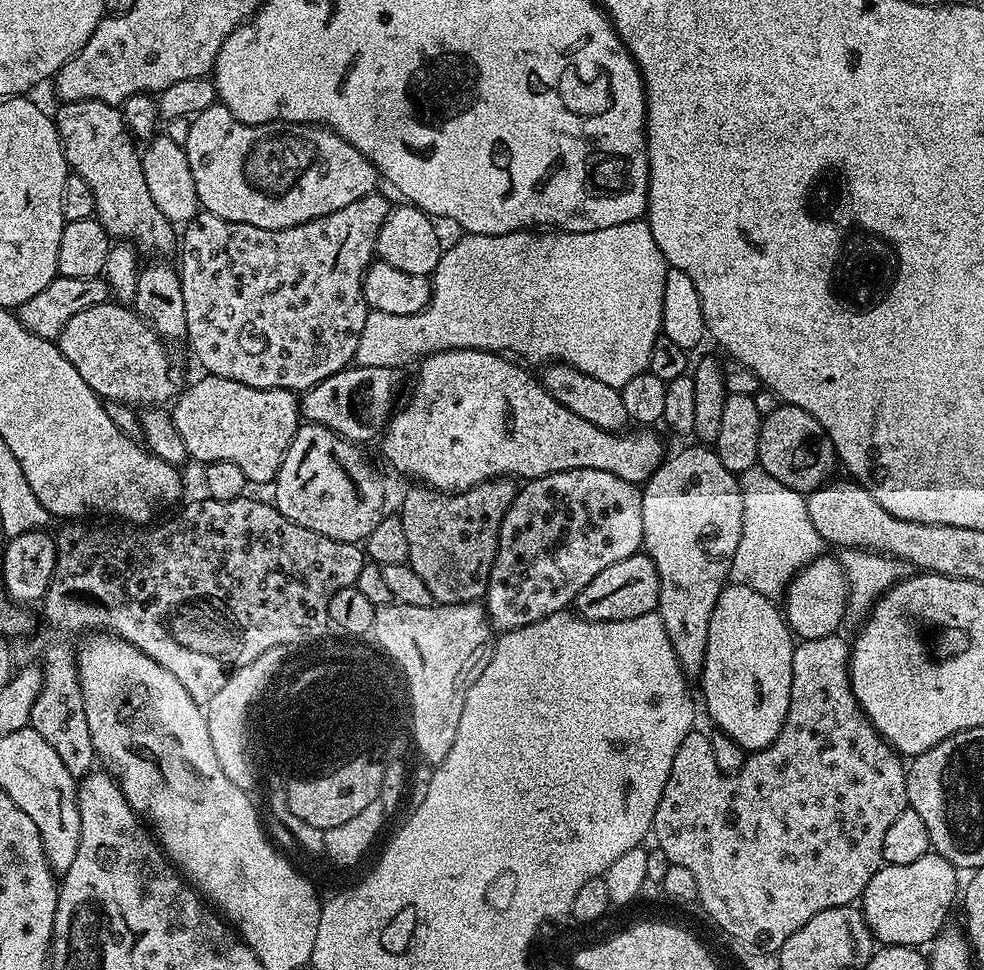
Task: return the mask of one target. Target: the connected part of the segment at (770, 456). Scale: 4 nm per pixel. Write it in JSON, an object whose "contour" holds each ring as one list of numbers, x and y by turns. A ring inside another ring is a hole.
{"contour":[[781,403,779,407,761,419,758,438,759,467,764,468,770,478,778,478,782,486,790,486,790,490,795,492,810,493,829,483,833,475,831,472,838,468,836,451,826,430,806,410,786,403]]}

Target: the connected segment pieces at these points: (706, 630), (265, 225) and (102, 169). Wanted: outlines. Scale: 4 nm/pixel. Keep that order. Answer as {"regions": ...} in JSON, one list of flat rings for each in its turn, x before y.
{"regions":[[[696,446,700,448,684,448,681,452,669,455,660,463,658,470,649,480,642,485,642,548,648,557,654,562,654,566,660,575,660,602,658,615,666,626,666,634,670,634,670,646,674,646,674,654,678,658,680,668,689,678,699,677,706,662,706,634,710,634,710,614,714,614,714,602,718,602,718,594,729,583,730,562,734,562,734,554,738,551,738,538,742,538,742,494,737,473,726,470,722,466,722,458,711,447]],[[219,102,191,117,189,133,183,147,194,178,197,202,203,211,214,214,218,218,226,218,230,222,246,222,250,226,262,226,262,230,270,230,271,232,289,228,290,226,298,226,302,222,310,222,319,216,334,214,334,210,342,210,342,206,350,206,350,202,354,202,358,198,366,198,370,193,377,191,378,188,378,185,376,185,378,173,375,166,353,144,343,140,332,129,318,124,287,124,281,120,275,120,269,124,247,124,238,118,234,118,234,114,230,114,228,107]],[[70,100,59,106,61,108,54,112,54,119,60,135,60,145,64,148,64,157,69,169,75,175,81,176,94,194,95,219,99,220,102,227,107,230,109,237,127,240,141,253,149,252,152,255,149,257,167,257,164,255,171,248,173,251,178,240,178,232,150,196,149,187,146,186,145,175,140,165,141,153,132,145,134,140,124,122,123,111,117,105,107,104,101,100]]]}

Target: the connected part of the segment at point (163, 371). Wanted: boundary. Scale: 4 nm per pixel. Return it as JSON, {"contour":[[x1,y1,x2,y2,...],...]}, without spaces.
{"contour":[[115,302,90,306,90,310,82,310,82,314,74,314,66,322,58,343,60,353,78,370,82,382,104,400,164,406,177,395,176,376,164,349,165,341,131,307]]}

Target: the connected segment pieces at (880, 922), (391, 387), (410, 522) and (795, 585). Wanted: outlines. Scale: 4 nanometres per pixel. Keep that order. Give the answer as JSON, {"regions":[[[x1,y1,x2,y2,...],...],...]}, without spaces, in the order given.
{"regions":[[[928,851,926,854,922,854,922,858,918,858,915,862,906,862,906,866,898,866,897,864,885,864,883,868,878,870,878,874,874,874,874,878,870,878,870,882,866,886,864,895,862,897,862,911,864,914,864,920,868,924,868,929,872,932,873,937,881,945,886,944,901,944,902,946,910,946,915,948,917,946,931,945,935,940,936,935,939,932,944,931,946,925,949,923,948,911,952,908,952,903,957,903,958,900,958,884,956,888,956,876,958,876,958,869,953,866,946,858,942,858,942,854,938,854,934,851]],[[349,366,338,370,338,374,330,374,330,378,303,393,300,400,303,419,307,423,329,428,335,436,344,440,375,441,387,425,388,417,397,403,396,387,400,380,396,375,397,369,378,366]],[[508,478,485,480,459,494,412,486,405,494,398,515,410,545,407,564,426,582,435,603,471,604,483,597,498,550,502,518,506,518,518,491,512,483]],[[821,554,817,560,811,560,803,570,788,583,786,591,783,593,782,611,789,628,792,629,793,637,800,640,813,640,814,638,826,638,839,633,840,623,846,620,848,611,848,579,844,573,839,559,835,555]]]}

